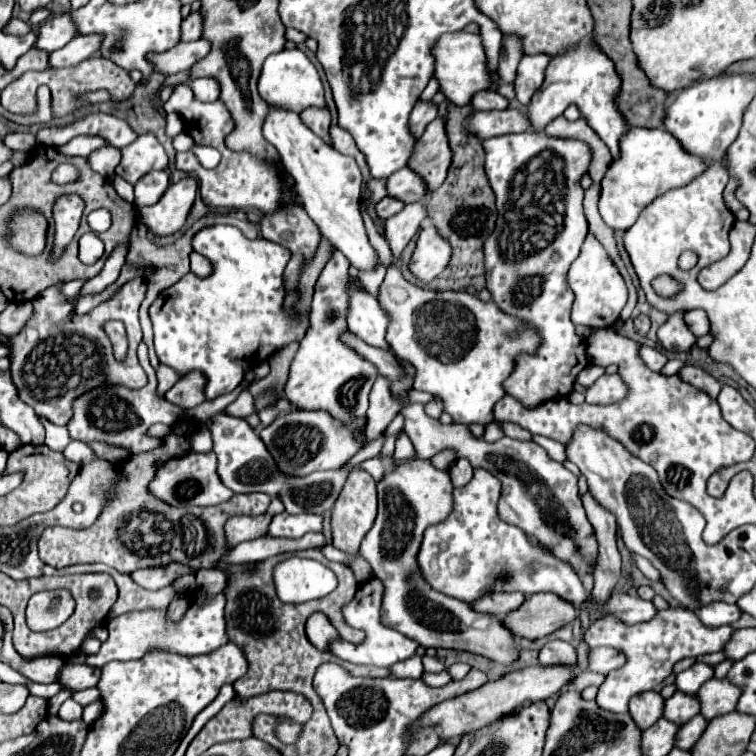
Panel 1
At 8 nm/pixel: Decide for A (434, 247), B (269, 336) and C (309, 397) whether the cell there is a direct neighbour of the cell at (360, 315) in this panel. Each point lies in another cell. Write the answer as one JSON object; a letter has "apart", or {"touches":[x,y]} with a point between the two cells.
{"A":"apart","B":"apart","C":{"touches":[348,310]}}

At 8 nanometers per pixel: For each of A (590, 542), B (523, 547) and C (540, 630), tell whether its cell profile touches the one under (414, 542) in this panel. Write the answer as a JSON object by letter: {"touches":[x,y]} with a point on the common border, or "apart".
{"A":{"touches":[422,459]},"B":{"touches":[418,566]},"C":{"touches":[509,628]}}

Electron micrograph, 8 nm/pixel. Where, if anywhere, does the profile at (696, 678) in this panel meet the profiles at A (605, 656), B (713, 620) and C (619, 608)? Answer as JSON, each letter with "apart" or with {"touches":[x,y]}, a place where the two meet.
{"A":"apart","B":"apart","C":"apart"}

